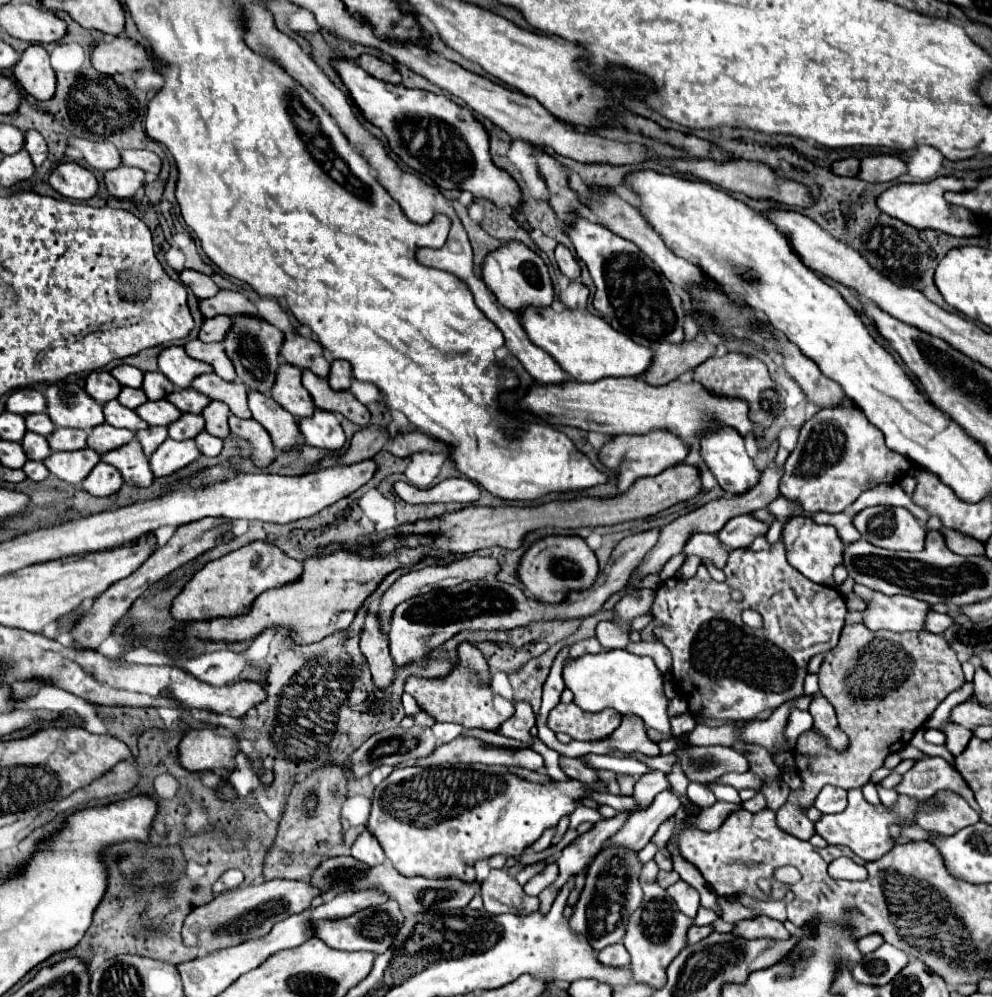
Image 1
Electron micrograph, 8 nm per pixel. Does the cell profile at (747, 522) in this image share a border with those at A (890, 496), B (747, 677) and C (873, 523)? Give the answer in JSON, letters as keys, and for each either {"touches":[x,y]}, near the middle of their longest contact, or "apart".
{"A":"apart","B":{"touches":[748,544]},"C":"apart"}

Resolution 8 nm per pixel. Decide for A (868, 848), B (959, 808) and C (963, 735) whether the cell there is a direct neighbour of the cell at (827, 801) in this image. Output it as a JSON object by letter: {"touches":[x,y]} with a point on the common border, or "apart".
{"A":{"touches":[843,809]},"B":"apart","C":"apart"}

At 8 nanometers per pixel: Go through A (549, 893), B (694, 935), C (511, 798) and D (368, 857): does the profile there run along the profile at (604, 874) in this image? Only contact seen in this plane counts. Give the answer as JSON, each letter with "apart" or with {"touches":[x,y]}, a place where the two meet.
{"A":{"touches":[592,859]},"B":"apart","C":"apart","D":"apart"}

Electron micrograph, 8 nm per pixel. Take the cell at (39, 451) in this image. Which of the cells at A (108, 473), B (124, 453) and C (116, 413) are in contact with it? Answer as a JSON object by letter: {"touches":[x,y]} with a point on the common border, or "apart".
{"A":"apart","B":"apart","C":"apart"}

